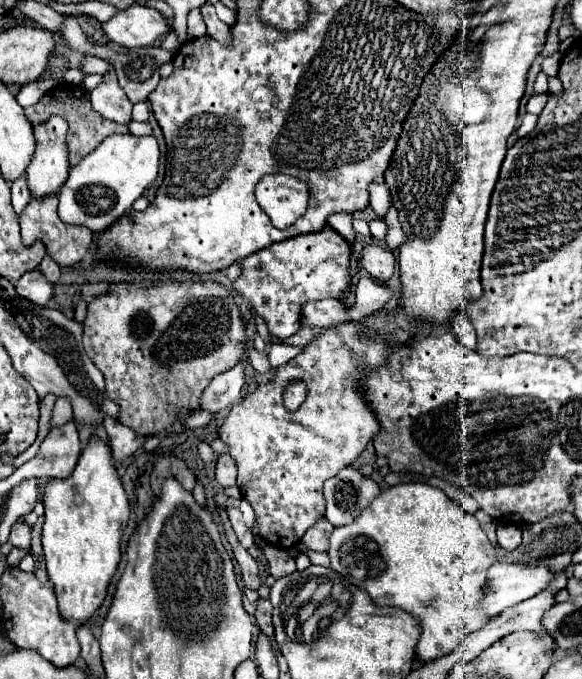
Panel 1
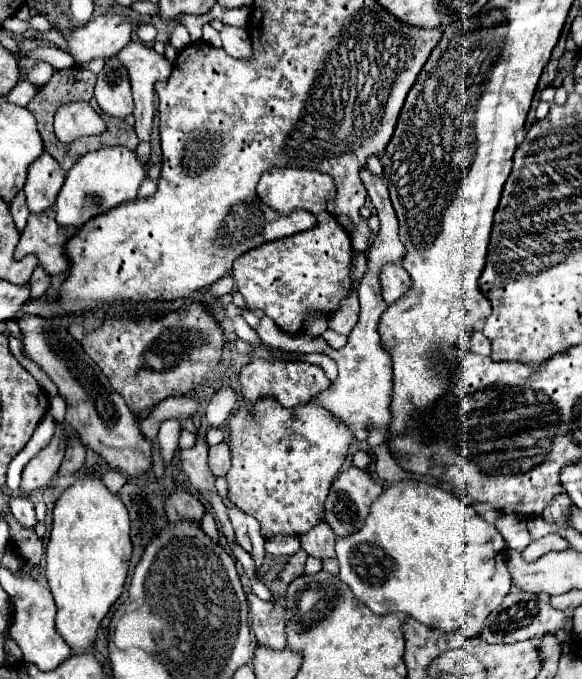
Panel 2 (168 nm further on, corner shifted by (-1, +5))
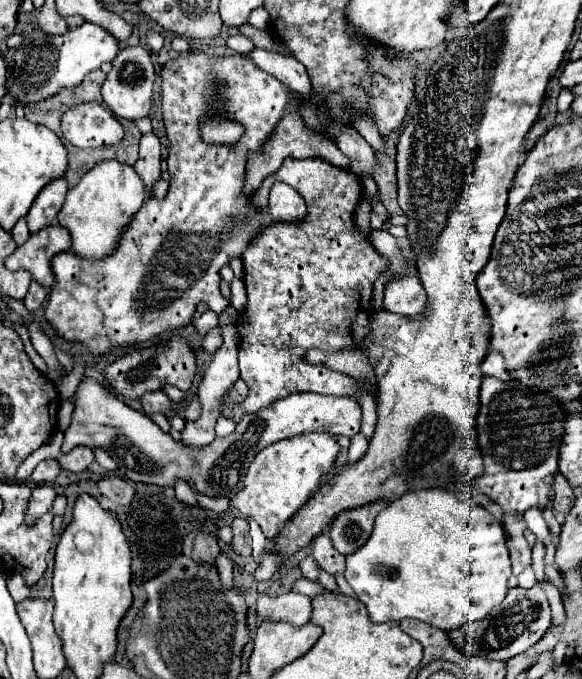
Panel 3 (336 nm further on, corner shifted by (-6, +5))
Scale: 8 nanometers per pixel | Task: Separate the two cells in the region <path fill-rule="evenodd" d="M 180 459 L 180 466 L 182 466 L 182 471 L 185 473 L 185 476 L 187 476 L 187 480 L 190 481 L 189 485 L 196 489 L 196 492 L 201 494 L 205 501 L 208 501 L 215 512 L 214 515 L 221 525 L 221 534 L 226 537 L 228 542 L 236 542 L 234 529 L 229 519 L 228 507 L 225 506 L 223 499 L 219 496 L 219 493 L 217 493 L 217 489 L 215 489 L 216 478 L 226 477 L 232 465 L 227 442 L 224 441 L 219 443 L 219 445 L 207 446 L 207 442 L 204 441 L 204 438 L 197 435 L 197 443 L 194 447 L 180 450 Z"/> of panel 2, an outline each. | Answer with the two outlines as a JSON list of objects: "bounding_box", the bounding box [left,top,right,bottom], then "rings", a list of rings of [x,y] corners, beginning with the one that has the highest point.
[{"bounding_box":[180,435,236,542],"rings":[[[197,435],[197,443],[194,447],[180,450],[182,471],[190,481],[190,486],[201,494],[205,501],[208,501],[215,517],[220,523],[221,534],[228,542],[236,542],[234,529],[229,519],[228,507],[215,489],[216,477],[211,473],[208,462],[208,446],[203,437]]]},{"bounding_box":[208,442,231,477],"rings":[[[227,442],[219,445],[208,446],[208,462],[211,473],[218,477],[226,477],[231,468],[231,456]]]}]

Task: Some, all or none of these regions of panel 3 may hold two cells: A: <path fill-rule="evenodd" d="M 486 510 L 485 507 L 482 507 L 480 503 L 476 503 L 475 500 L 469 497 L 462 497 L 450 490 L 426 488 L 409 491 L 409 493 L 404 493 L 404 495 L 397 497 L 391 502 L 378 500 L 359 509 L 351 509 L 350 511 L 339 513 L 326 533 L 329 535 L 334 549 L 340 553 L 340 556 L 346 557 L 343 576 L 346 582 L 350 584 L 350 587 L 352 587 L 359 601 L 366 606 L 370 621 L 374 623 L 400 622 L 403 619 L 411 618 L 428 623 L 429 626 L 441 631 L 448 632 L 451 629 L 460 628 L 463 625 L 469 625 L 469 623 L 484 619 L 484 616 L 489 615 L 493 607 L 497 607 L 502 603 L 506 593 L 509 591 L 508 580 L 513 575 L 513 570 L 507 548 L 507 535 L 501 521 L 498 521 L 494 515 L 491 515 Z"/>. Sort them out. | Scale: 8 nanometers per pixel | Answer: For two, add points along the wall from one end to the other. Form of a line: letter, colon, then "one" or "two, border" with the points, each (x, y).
A: two, border (387, 502), (386, 506), (375, 517), (372, 531), (367, 540), (362, 546), (346, 557)

